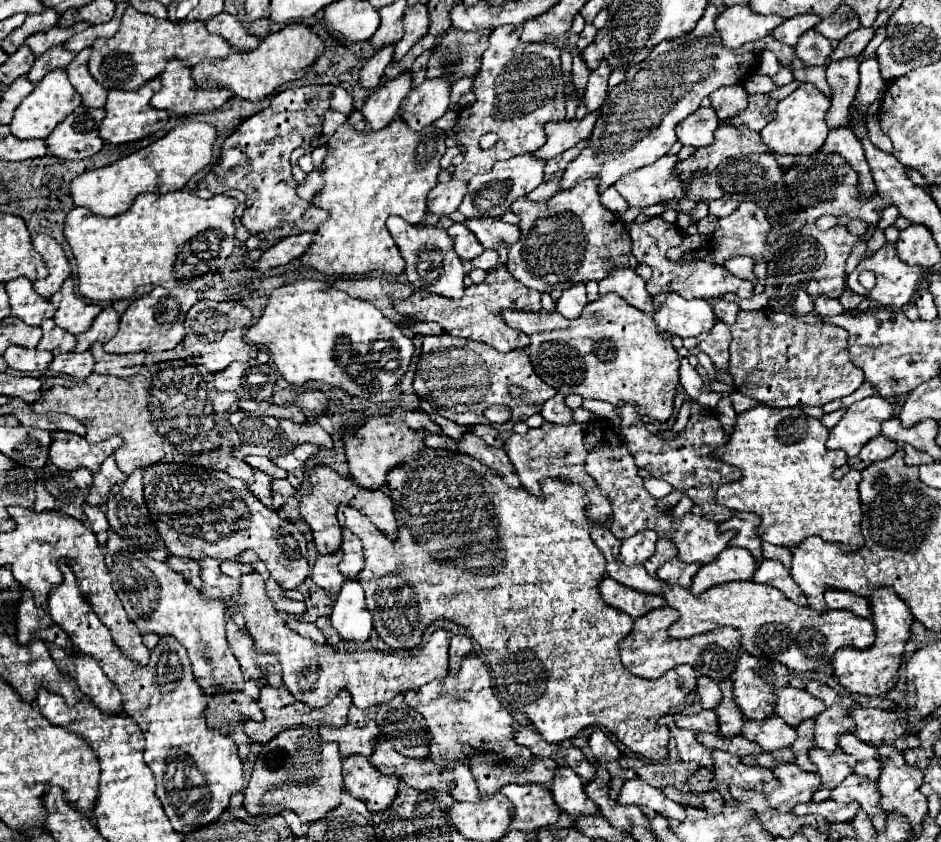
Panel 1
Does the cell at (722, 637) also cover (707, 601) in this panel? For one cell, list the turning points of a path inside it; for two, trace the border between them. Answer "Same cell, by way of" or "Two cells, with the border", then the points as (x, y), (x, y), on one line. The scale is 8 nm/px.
Two cells, with the border (680, 639), (691, 638), (692, 636), (715, 630), (717, 627), (730, 625), (739, 630), (741, 634), (740, 646), (742, 650)

